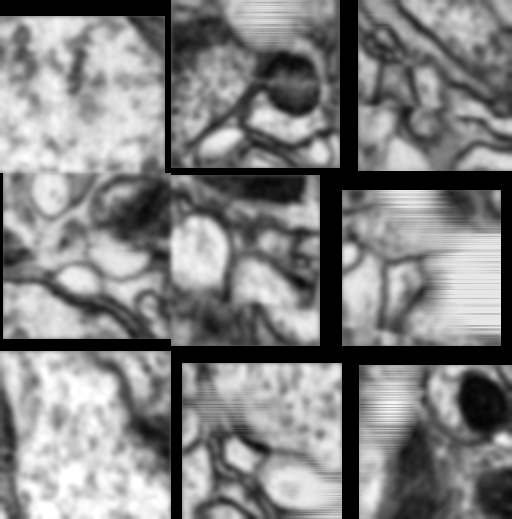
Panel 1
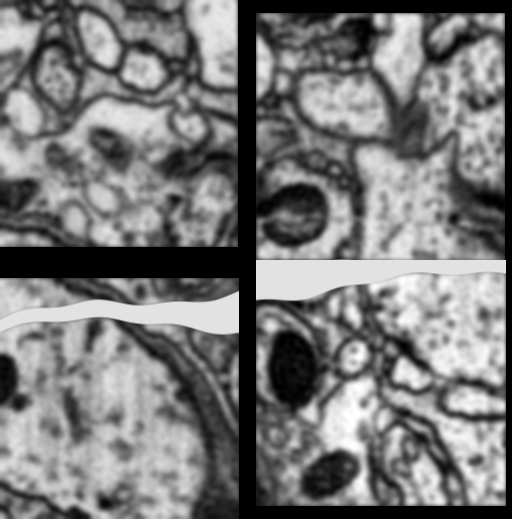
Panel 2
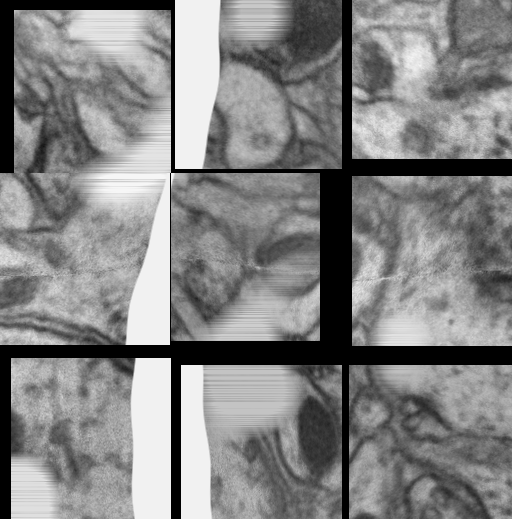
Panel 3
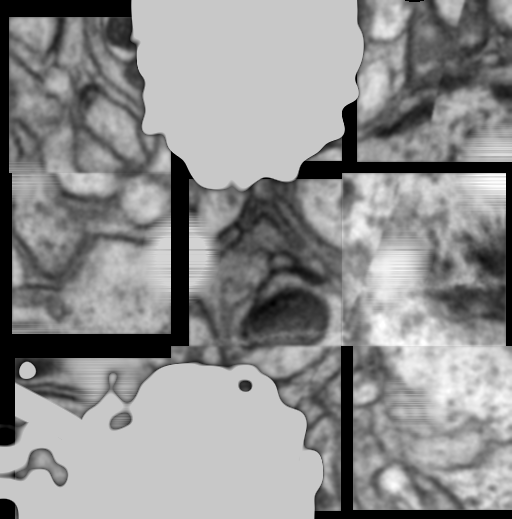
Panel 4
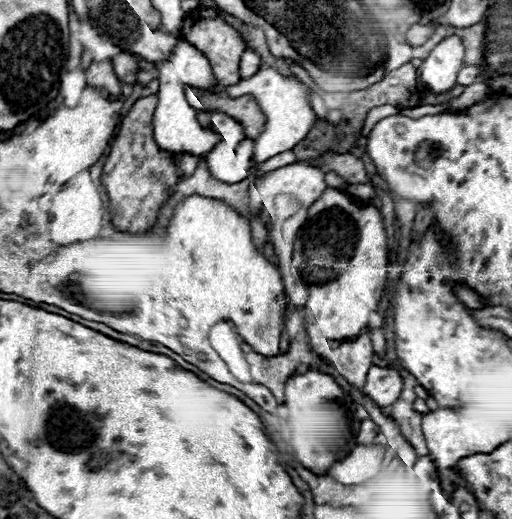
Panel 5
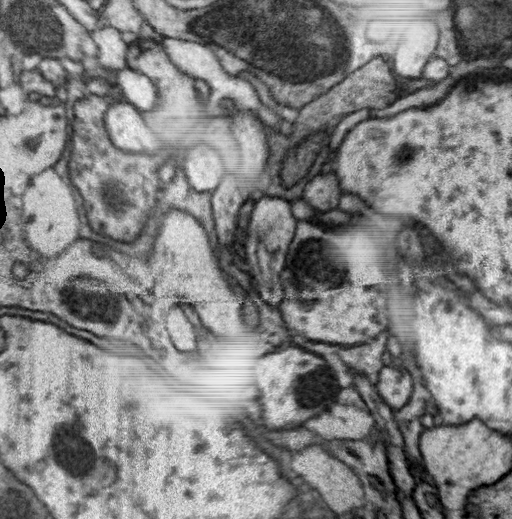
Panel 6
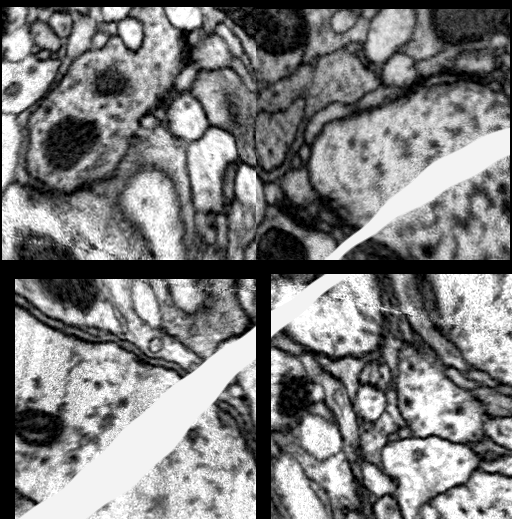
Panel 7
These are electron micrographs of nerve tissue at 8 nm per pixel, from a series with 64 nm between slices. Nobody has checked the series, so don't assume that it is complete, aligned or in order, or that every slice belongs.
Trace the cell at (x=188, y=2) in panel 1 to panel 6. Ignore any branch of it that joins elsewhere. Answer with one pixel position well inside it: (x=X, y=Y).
(x=271, y=227)

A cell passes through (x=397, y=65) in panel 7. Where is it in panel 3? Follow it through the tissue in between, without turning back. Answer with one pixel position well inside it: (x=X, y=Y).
(x=443, y=39)

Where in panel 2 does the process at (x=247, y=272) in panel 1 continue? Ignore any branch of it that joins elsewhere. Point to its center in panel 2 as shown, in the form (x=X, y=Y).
(x=350, y=104)

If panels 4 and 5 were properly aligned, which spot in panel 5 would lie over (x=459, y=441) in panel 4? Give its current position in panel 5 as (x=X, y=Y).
(x=472, y=428)

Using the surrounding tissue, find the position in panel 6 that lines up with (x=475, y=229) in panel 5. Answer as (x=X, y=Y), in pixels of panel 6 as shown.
(x=469, y=223)

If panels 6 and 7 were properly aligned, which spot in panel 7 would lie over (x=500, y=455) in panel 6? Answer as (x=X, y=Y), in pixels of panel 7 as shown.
(x=456, y=465)

